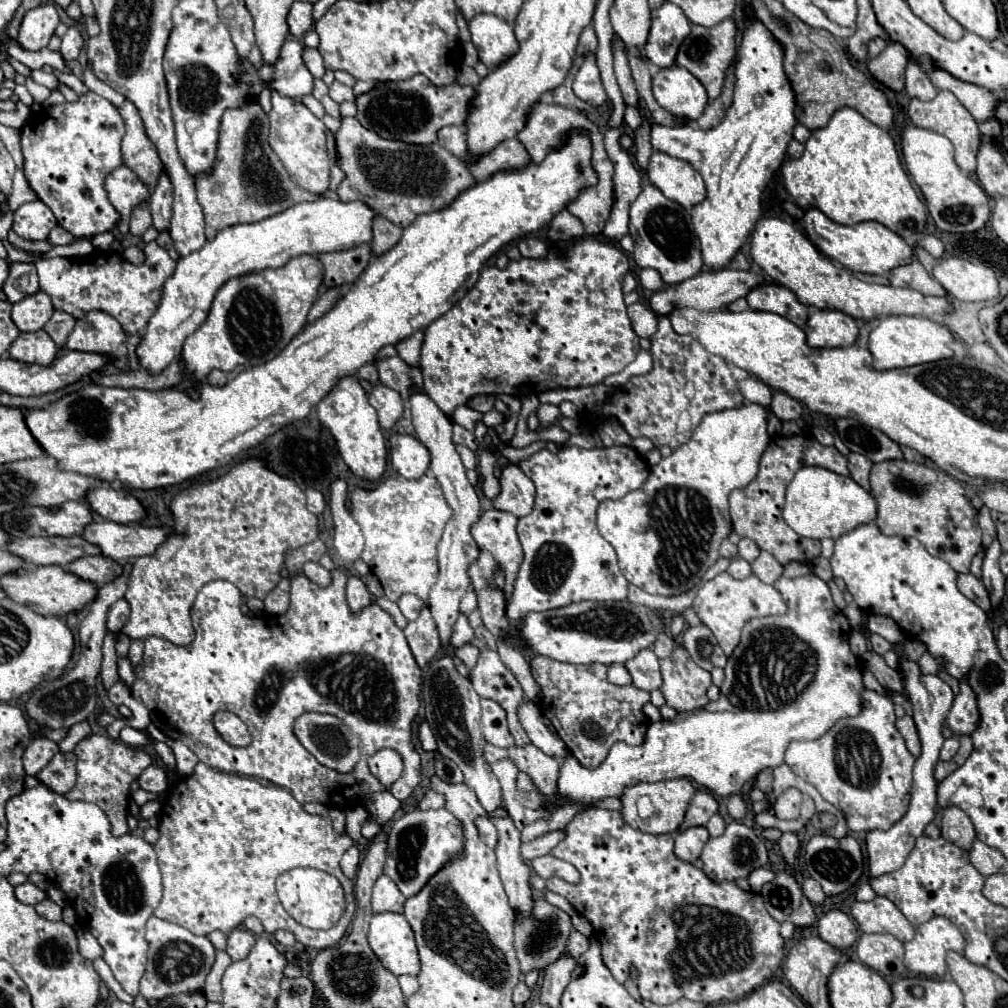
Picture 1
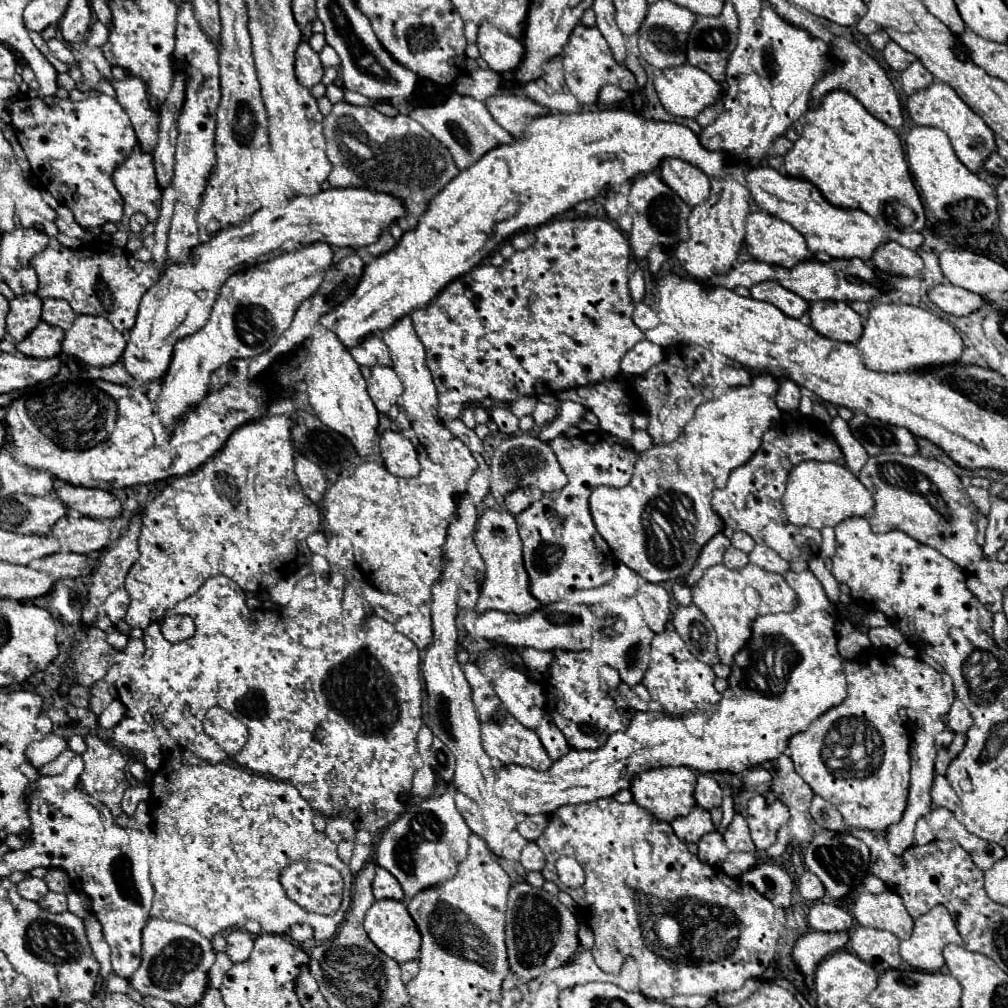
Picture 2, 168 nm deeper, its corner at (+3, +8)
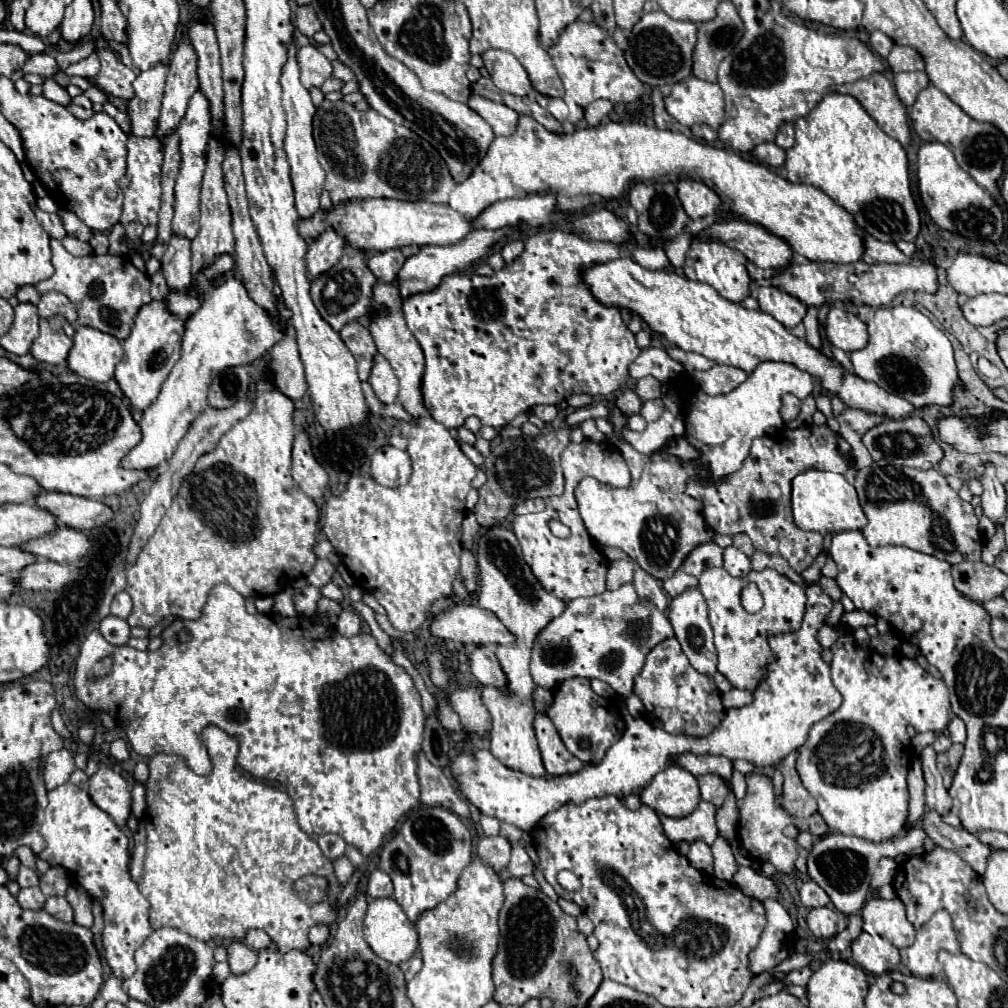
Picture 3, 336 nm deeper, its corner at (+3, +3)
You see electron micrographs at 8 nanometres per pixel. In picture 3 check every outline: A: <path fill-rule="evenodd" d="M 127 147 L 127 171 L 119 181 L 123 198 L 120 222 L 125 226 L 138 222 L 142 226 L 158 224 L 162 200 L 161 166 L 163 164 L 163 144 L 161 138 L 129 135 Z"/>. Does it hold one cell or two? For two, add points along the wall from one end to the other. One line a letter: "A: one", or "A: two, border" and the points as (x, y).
A: one

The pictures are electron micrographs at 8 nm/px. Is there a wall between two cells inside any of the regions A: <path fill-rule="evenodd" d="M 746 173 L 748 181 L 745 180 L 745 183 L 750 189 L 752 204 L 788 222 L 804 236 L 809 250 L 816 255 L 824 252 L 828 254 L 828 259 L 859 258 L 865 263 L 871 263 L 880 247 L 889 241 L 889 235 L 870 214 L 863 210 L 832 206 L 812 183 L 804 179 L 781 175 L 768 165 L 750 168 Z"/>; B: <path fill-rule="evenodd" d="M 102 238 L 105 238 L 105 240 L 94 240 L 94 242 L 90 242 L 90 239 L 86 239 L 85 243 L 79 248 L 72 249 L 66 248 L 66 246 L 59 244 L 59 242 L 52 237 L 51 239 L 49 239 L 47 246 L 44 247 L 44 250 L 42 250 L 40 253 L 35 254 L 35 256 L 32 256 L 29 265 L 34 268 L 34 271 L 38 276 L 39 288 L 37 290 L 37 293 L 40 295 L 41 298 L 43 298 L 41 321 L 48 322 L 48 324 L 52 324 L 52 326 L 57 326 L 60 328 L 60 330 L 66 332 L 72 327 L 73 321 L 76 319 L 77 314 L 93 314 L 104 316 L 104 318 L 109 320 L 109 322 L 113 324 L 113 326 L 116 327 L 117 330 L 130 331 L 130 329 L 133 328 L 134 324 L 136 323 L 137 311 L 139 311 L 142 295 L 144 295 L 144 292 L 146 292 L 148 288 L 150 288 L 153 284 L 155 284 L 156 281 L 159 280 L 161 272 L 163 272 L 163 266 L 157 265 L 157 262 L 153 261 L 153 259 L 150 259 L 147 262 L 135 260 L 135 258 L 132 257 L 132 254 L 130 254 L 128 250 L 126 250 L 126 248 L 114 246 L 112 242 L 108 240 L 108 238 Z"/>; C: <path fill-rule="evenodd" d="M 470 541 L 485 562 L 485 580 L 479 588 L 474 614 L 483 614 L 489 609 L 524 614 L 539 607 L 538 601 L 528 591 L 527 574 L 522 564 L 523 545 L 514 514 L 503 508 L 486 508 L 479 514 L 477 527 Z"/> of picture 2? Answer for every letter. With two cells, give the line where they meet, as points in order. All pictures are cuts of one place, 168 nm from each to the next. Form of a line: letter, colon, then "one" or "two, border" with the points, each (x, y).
A: one
B: two, border (43, 299), (45, 297), (61, 298), (76, 314)
C: one

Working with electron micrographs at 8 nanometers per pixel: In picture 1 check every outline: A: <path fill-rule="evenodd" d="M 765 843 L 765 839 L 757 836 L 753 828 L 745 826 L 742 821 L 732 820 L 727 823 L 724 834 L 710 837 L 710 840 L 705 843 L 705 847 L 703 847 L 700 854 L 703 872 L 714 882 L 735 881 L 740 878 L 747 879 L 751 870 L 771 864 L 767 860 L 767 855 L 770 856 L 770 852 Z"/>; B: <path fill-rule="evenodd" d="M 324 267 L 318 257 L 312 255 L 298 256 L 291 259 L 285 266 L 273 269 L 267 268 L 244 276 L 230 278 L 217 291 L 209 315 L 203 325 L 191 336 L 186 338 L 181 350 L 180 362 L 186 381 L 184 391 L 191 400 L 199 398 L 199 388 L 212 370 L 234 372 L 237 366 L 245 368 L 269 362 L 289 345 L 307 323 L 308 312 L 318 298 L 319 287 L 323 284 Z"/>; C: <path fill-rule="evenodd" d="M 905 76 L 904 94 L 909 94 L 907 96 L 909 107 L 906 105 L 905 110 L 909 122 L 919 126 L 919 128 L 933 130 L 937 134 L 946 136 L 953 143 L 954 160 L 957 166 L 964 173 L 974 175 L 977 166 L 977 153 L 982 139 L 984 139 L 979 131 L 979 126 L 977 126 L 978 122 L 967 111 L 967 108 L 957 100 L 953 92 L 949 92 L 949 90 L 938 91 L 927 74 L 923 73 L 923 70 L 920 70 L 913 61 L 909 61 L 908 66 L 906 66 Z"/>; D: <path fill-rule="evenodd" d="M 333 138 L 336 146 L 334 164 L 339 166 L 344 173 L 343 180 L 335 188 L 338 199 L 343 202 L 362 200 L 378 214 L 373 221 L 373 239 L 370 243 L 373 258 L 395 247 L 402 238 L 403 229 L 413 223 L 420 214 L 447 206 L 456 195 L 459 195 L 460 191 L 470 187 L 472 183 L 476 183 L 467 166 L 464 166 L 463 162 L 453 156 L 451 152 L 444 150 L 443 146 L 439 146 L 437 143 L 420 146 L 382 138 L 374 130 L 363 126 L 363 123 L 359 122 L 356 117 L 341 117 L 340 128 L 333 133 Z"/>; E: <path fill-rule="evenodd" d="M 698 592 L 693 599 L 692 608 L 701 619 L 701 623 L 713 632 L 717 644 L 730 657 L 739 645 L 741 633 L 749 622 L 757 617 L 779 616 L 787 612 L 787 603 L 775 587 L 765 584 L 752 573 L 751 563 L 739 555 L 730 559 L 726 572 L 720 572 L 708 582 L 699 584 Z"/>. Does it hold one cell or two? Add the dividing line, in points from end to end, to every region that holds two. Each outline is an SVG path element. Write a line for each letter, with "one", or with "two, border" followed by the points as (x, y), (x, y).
A: one
B: one
C: two, border (938, 91), (932, 98), (927, 100), (921, 100), (917, 97), (909, 99)
D: two, border (378, 215), (382, 215), (402, 229)
E: two, border (726, 572), (732, 577), (738, 578), (747, 577), (751, 572)

